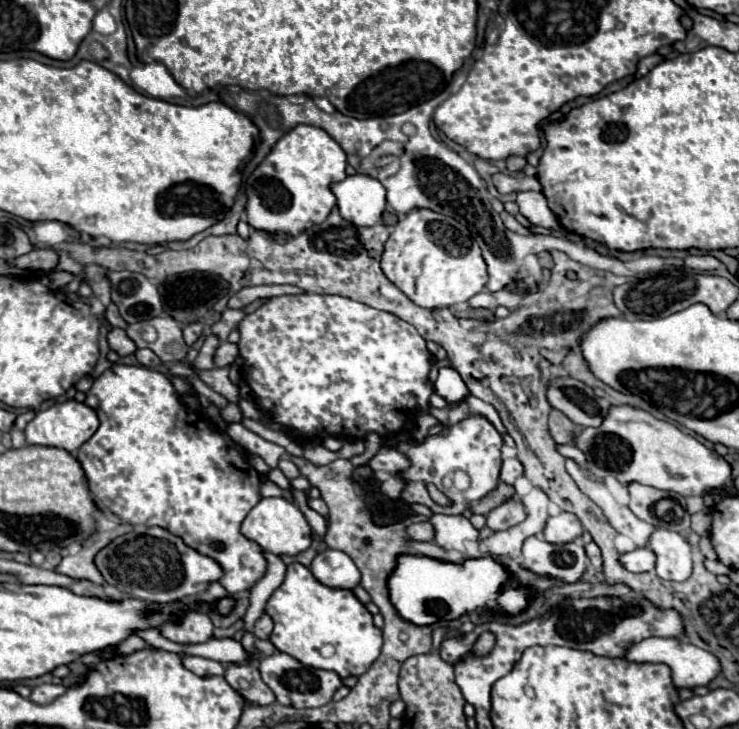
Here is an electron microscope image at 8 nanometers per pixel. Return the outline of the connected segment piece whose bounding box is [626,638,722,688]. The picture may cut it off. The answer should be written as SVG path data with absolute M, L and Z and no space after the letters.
M648 638L642 640L640 644L634 644L628 648L626 658L632 662L662 662L670 666L672 670L672 680L676 688L696 688L696 686L706 686L710 680L714 680L720 674L720 660L702 648L696 648L694 644L686 640L676 640L676 638Z

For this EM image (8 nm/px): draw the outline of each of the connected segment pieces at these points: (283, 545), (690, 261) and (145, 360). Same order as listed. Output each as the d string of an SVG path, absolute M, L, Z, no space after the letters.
M262 498L242 520L242 534L254 542L258 542L266 552L272 554L288 554L296 556L304 552L312 544L312 528L300 508L286 498Z
M686 256L686 266L698 272L708 272L708 270L716 270L720 262L714 256Z
M140 348L140 350L136 350L136 360L142 364L142 366L146 366L146 368L158 368L162 362L160 362L160 358L152 352L152 350L148 350L148 348Z

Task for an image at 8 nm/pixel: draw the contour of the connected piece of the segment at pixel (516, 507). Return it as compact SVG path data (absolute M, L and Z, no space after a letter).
M510 498L486 516L486 526L492 528L494 532L500 532L500 530L508 530L520 524L524 518L526 518L526 512L524 512L522 502L516 498Z

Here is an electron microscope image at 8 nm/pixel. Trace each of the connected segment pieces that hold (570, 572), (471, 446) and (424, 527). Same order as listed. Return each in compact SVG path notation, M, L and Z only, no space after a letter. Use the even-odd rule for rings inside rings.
M530 536L522 544L520 566L542 578L560 580L566 584L578 582L586 572L586 562L588 556L580 542L550 544L538 536Z
M472 416L466 420L460 420L454 426L446 426L442 434L438 436L428 436L424 440L422 446L410 446L406 450L406 456L410 458L412 466L408 468L408 472L404 472L402 476L410 482L404 492L402 498L406 502L416 502L416 504L426 504L432 512L436 514L462 514L472 502L478 502L480 498L484 498L488 492L492 492L498 486L498 476L500 476L500 446L502 446L502 436L500 432L482 416ZM454 470L464 470L472 484L466 492L456 492L456 490L448 490L444 486L444 478L448 474L452 474ZM426 482L432 482L438 486L440 492L444 492L450 498L450 506L440 506L436 504L428 490L426 490Z
M418 522L408 528L410 536L418 542L432 542L434 540L434 526L430 522Z

